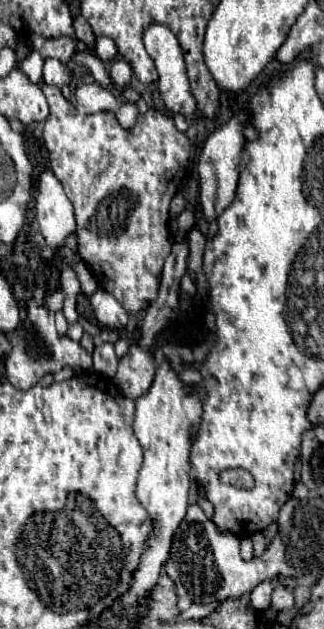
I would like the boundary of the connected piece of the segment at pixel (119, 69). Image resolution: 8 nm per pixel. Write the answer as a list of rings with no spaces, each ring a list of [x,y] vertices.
[[[116,58],[110,64],[110,78],[112,82],[120,84],[120,86],[128,86],[130,84],[130,64],[124,58]]]

